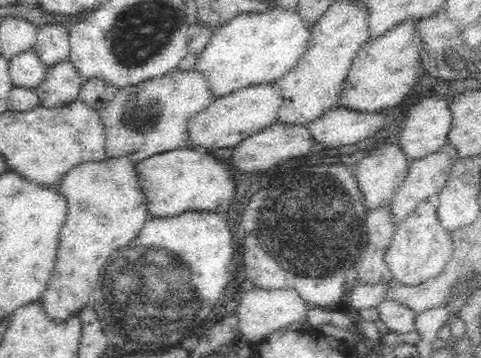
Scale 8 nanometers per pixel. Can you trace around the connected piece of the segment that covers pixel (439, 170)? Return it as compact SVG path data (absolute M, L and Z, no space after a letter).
M448 142L438 150L410 161L406 180L390 199L398 222L404 220L424 197L436 198L451 166L459 158L458 145Z

